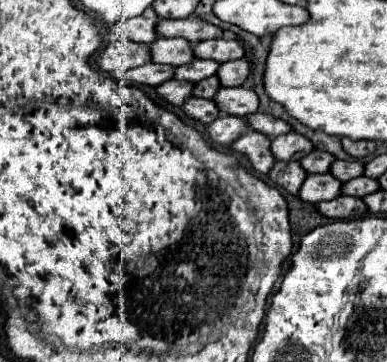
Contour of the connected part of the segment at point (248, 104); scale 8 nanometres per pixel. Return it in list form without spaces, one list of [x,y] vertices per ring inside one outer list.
[[[245,86],[219,90],[215,102],[221,112],[231,114],[231,116],[249,116],[249,114],[255,114],[259,108],[257,94]]]

